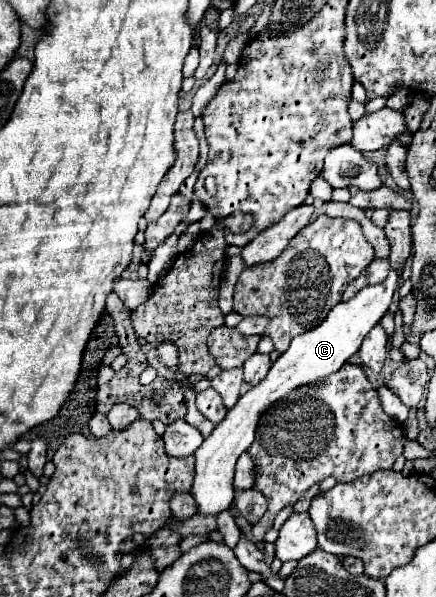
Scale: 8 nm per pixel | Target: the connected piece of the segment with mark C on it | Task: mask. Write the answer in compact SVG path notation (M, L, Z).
M390 270L388 278L384 282L366 286L354 298L334 306L330 310L328 318L320 326L316 326L292 340L290 348L272 364L268 376L258 386L250 388L244 396L240 396L236 406L232 410L228 410L226 418L214 428L214 432L204 440L204 444L194 454L196 456L196 478L194 478L194 486L192 486L192 496L198 504L198 514L218 514L218 512L224 512L230 508L230 504L234 500L234 488L232 488L234 466L236 466L236 460L240 458L240 454L246 452L250 448L250 444L254 442L256 424L258 424L262 412L276 400L284 398L290 390L338 372L360 350L360 344L366 338L366 334L388 312L388 308L392 304L394 288L398 288L398 282L400 282L398 272Z

